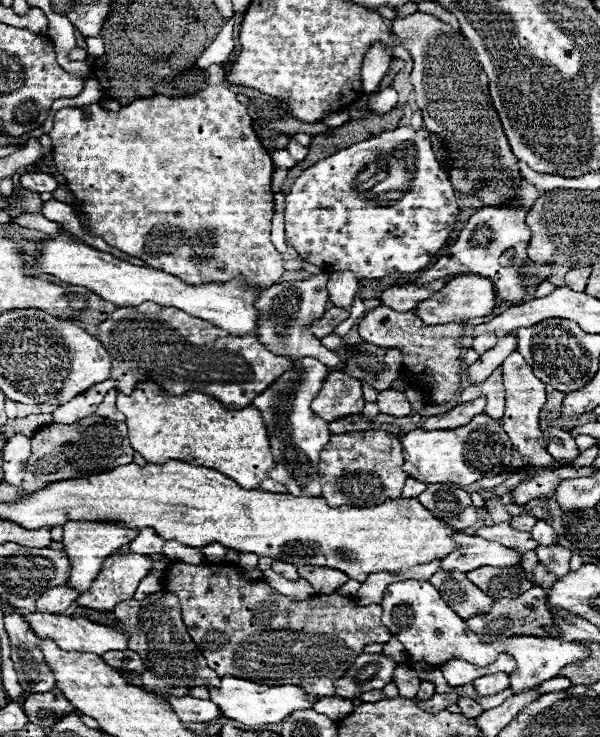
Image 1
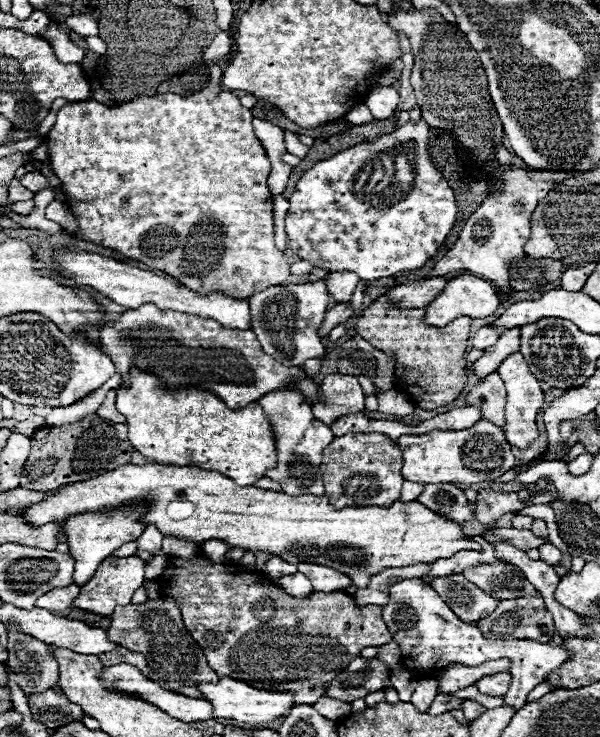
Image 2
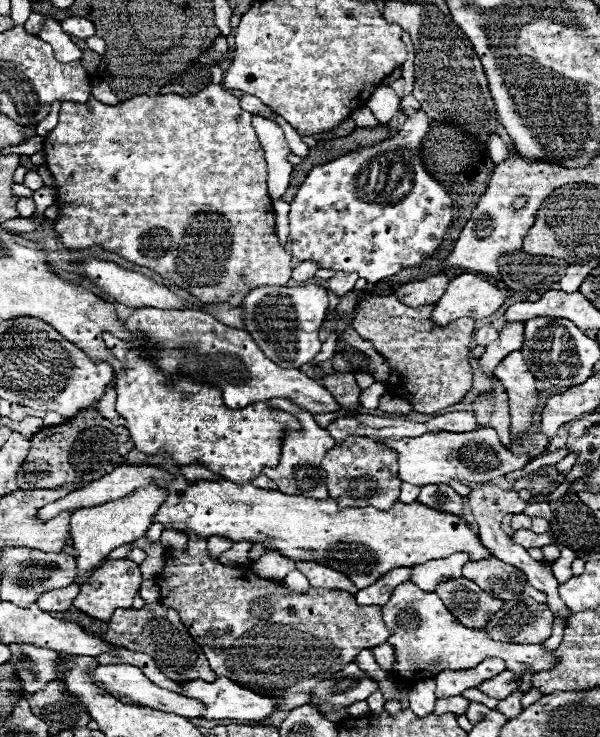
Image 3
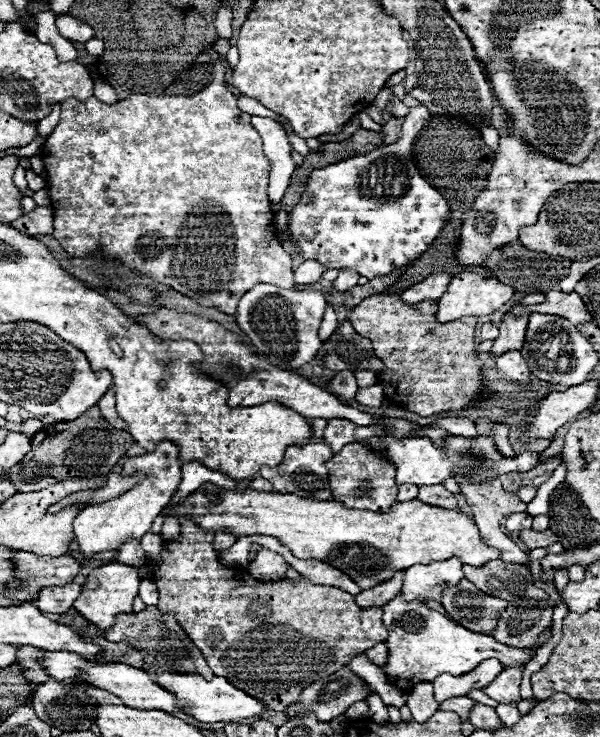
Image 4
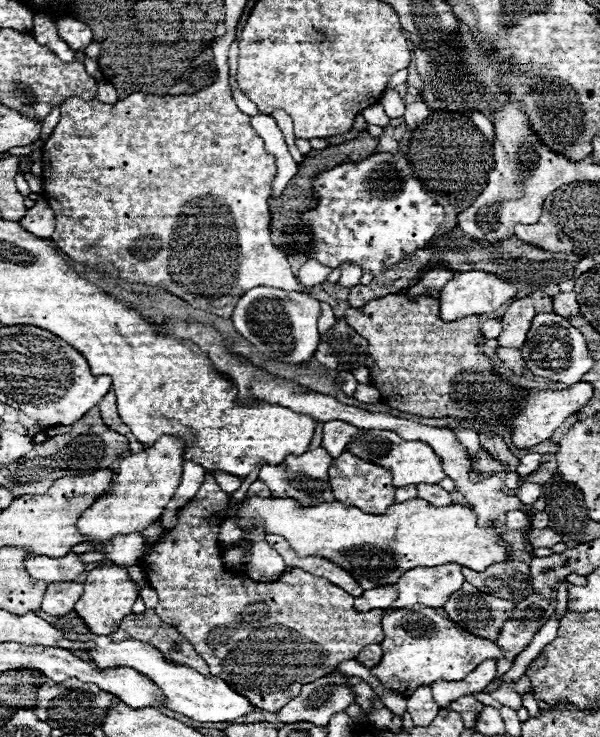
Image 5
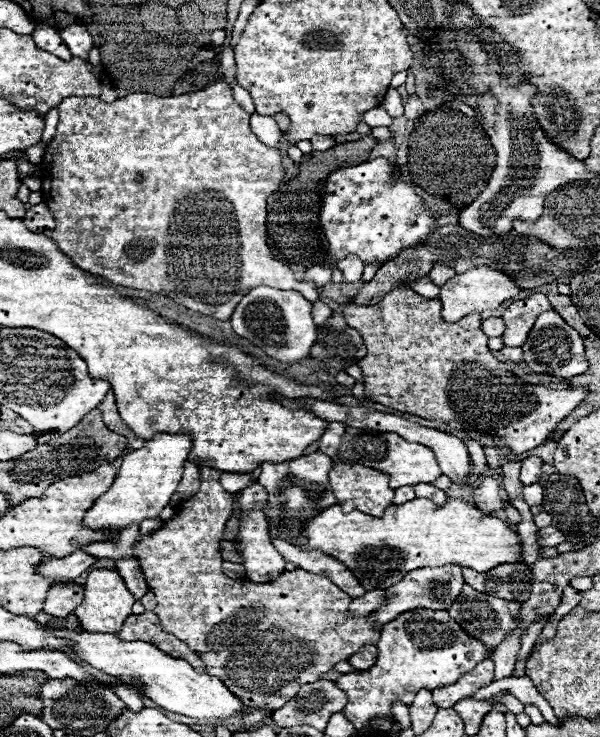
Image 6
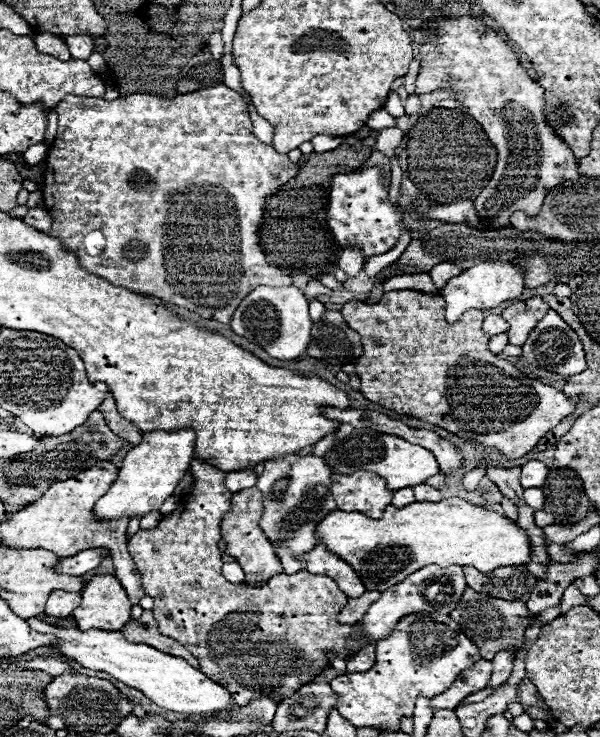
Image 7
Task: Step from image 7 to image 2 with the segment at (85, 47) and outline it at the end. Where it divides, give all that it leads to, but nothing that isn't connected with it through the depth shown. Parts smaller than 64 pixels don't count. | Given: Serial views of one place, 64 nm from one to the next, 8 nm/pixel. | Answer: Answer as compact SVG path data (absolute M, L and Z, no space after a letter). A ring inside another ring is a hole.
M92 14L70 16L70 18L66 18L66 26L68 26L68 30L80 34L82 38L98 34L98 22L96 22L96 18Z

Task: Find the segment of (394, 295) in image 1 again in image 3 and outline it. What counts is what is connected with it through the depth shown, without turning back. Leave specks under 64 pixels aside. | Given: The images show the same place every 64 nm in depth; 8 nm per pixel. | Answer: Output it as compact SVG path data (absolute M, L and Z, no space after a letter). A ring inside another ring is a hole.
M436 274L436 276L430 276L426 280L420 280L420 282L400 286L396 290L396 298L402 304L412 306L412 308L424 306L424 304L434 304L446 292L448 282L450 282L450 278L446 274Z

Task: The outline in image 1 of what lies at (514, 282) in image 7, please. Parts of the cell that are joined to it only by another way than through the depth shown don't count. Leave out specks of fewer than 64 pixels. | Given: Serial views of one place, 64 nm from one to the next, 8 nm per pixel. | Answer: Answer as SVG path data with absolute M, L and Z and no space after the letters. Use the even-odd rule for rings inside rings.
M464 274L464 276L458 276L458 278L450 280L432 298L420 302L416 312L418 312L418 318L424 324L438 326L438 324L448 324L448 322L460 320L460 318L482 318L482 316L492 314L494 308L496 308L496 294L494 294L492 282L488 278L482 278L482 276Z

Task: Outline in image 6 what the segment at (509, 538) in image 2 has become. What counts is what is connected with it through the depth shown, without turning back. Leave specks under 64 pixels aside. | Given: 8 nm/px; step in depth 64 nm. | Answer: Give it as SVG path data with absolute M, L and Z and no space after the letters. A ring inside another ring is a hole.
M554 526L540 528L538 536L540 536L540 544L542 546L558 546L558 544L562 544L562 542L568 540L568 536L564 532L560 532L558 528L554 528Z

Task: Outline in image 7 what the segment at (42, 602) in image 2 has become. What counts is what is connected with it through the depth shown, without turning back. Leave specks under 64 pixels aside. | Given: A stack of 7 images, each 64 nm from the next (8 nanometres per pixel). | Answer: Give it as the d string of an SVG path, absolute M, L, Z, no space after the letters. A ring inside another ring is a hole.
M56 590L50 594L50 598L46 602L46 614L56 616L56 618L66 618L74 612L74 608L80 604L80 600L82 600L80 594Z

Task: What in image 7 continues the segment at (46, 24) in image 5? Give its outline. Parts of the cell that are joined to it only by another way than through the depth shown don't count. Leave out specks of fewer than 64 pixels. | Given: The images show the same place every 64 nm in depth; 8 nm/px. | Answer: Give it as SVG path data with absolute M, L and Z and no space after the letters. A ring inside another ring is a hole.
M36 34L36 48L44 54L56 56L58 60L64 60L64 62L70 60L70 52L68 52L68 46L64 44L64 40L58 40L52 34Z

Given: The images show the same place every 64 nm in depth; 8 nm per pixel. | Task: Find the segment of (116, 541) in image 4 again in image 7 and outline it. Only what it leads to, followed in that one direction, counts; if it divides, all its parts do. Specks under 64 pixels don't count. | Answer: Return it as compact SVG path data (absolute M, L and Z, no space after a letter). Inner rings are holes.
M182 428L180 432L144 432L140 444L136 444L126 458L122 460L122 468L118 472L118 480L112 488L96 502L94 514L106 520L118 520L122 516L144 516L152 510L160 510L162 502L172 496L178 482L190 468L194 456L194 432Z

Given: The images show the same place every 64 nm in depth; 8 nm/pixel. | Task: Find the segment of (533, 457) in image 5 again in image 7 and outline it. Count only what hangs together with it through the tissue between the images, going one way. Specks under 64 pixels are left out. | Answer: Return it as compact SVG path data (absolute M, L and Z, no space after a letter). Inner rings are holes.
M530 460L522 466L522 486L524 488L542 488L546 476L548 476L548 468L538 460Z

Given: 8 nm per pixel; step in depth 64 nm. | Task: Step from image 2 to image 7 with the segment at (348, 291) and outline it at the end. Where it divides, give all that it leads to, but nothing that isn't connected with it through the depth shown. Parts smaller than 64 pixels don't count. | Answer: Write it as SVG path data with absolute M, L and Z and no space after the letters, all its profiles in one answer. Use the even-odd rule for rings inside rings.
M348 246L342 250L340 260L338 260L338 268L342 268L350 278L354 278L364 266L364 256L360 252L360 248L356 246Z

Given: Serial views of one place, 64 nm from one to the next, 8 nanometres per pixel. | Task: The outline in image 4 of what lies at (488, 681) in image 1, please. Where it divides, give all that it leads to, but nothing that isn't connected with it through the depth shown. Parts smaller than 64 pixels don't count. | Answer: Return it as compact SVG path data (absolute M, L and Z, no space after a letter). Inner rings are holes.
M516 666L516 668L504 668L494 682L490 682L484 692L502 704L512 704L512 702L520 702L520 680L522 680L522 672L524 666Z

